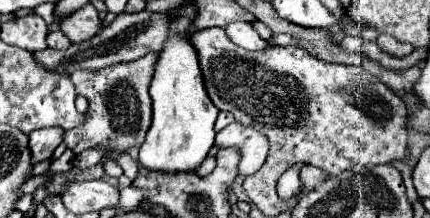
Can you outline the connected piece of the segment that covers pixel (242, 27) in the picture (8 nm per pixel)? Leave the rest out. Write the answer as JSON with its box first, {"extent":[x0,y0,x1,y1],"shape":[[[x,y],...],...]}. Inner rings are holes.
{"extent":[224,22,268,50],"shape":[[[230,22],[224,26],[226,36],[246,50],[264,50],[268,44],[258,36],[250,22]]]}

